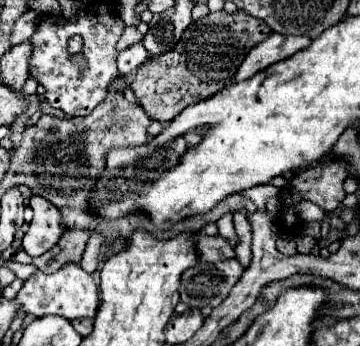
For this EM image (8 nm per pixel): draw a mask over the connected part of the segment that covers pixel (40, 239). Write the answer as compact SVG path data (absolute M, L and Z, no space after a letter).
M40 196L30 198L30 208L34 210L34 220L24 234L24 250L30 256L40 256L48 252L62 236L60 212Z

